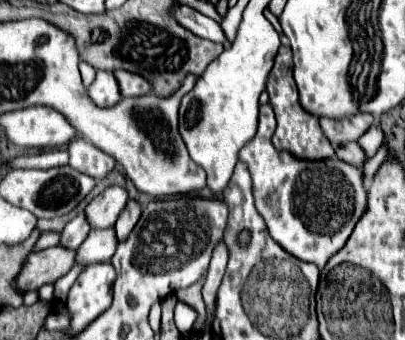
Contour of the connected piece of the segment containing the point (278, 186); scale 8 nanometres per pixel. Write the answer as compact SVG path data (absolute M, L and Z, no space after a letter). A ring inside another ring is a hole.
M262 105L258 119L258 133L250 143L246 143L246 147L242 147L242 151L238 153L238 161L248 165L248 171L252 175L256 209L264 217L272 239L278 241L290 255L298 257L300 261L314 263L322 269L328 263L328 259L344 247L356 221L366 209L362 169L354 169L344 161L340 161L338 165L336 157L308 163L296 157L290 159L290 153L278 151L270 143L274 129L276 129L274 111L270 105Z

